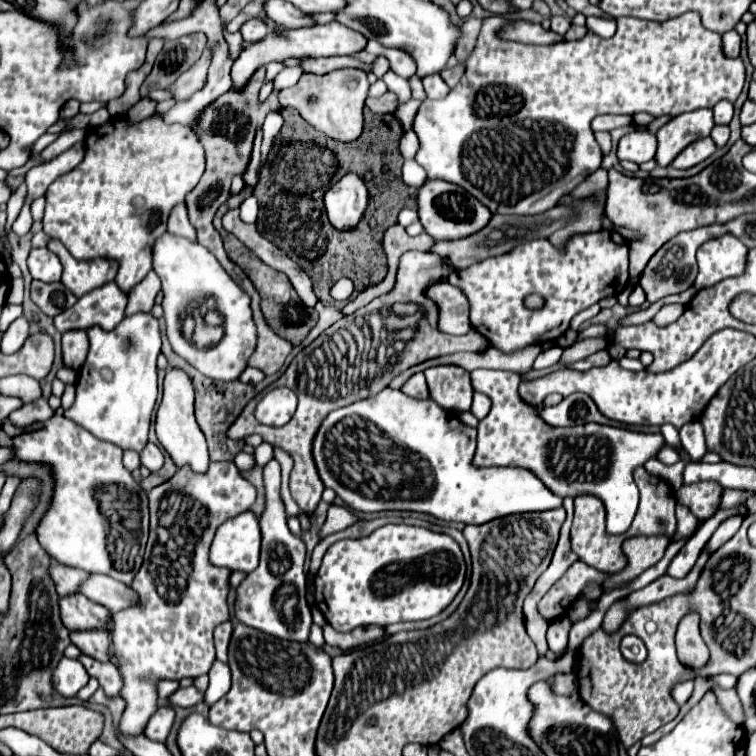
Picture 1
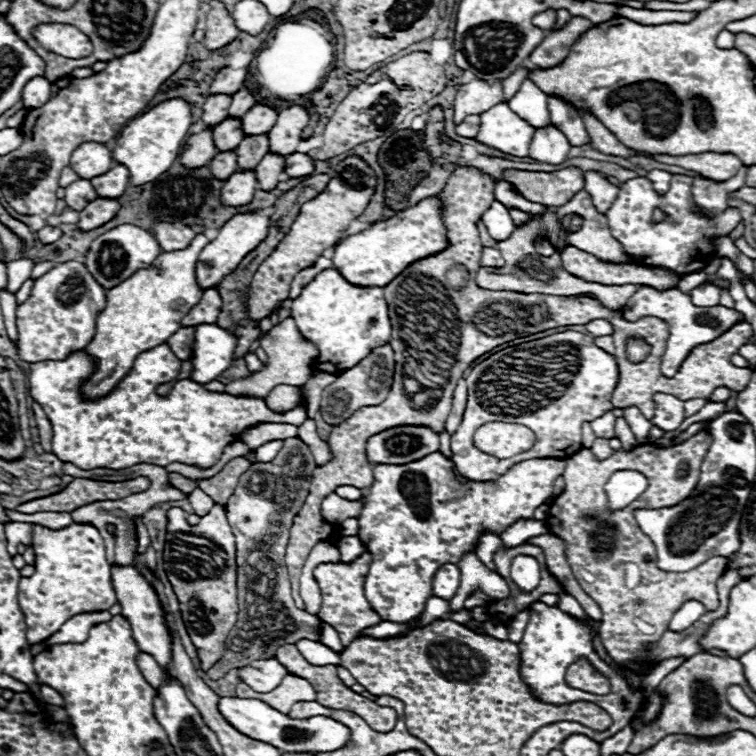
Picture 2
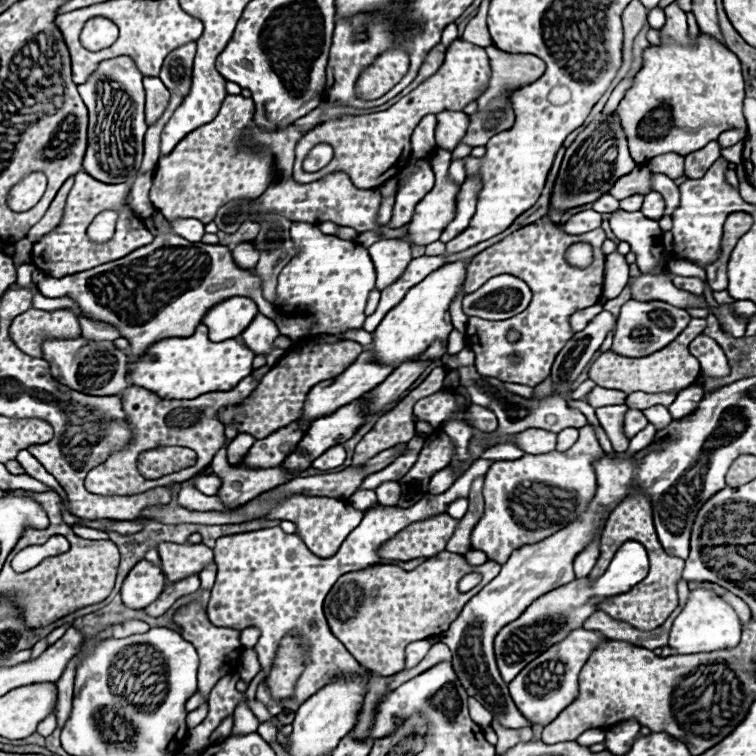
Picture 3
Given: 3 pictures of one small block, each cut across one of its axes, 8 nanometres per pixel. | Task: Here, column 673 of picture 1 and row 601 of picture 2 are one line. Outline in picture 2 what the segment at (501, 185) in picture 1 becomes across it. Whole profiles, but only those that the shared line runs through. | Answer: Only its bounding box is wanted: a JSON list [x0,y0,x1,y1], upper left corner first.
[18,522,116,644]

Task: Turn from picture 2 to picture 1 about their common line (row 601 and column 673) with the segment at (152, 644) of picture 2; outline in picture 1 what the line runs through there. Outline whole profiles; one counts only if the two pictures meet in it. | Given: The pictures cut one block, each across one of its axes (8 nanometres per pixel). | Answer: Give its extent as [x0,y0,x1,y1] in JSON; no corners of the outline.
[658,108,714,166]

